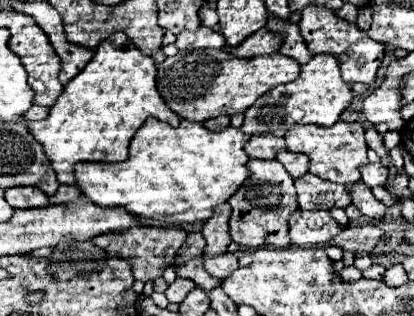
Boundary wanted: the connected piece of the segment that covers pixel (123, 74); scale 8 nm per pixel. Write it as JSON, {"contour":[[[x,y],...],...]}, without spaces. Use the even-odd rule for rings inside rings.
{"contour":[[[113,33],[95,49],[95,55],[87,63],[87,67],[65,85],[59,99],[49,107],[47,119],[29,123],[29,133],[43,145],[43,151],[51,163],[55,161],[115,163],[127,159],[129,141],[135,135],[135,131],[145,123],[147,117],[165,121],[171,127],[179,125],[179,117],[175,117],[171,109],[163,105],[159,91],[155,89],[155,61],[143,55],[139,49],[135,49],[135,45],[131,45],[125,33]]]}

